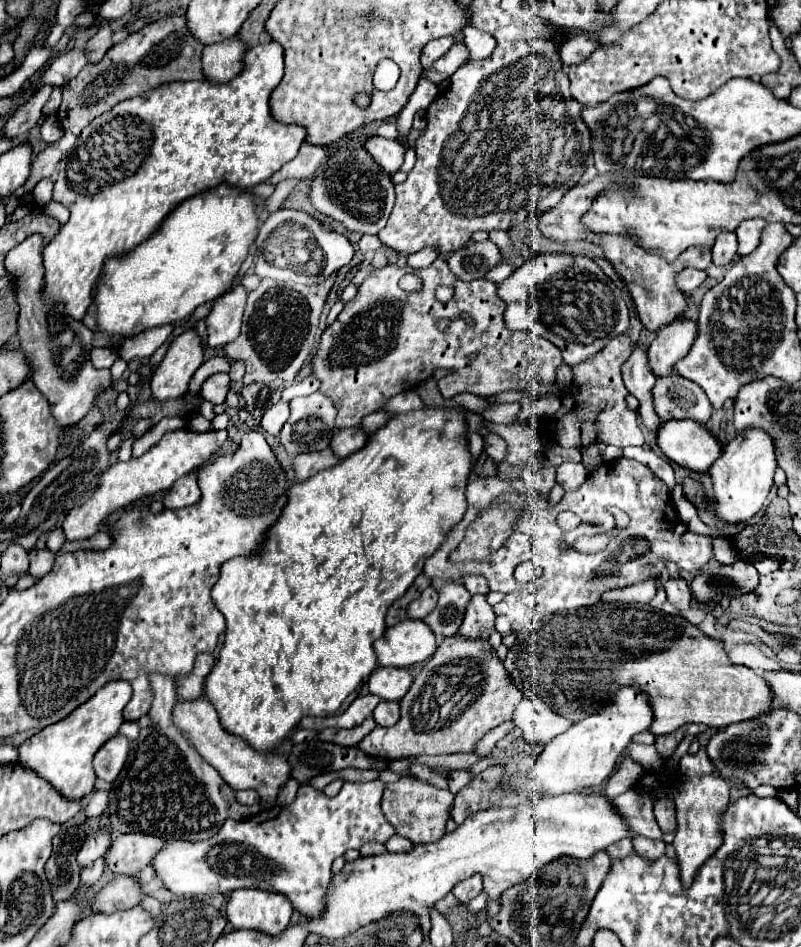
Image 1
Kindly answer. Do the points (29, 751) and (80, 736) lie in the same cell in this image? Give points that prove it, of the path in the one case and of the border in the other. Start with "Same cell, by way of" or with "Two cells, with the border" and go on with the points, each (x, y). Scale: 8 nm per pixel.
Same cell, by way of (55, 750)

